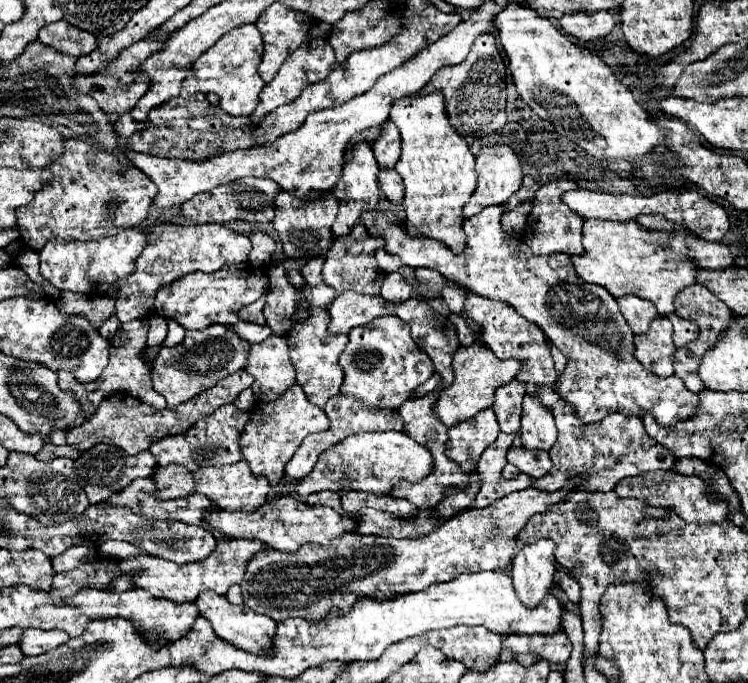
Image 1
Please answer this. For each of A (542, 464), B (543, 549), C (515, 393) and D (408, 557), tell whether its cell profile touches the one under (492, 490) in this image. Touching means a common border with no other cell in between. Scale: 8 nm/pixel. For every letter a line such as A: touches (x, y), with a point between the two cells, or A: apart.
A: touches (527, 475)
B: apart
C: touches (511, 433)
D: touches (499, 498)

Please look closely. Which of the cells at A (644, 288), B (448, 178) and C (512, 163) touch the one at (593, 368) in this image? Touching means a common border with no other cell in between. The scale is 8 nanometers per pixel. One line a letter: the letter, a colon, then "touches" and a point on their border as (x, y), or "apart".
A: touches (590, 282)
B: touches (440, 241)
C: touches (482, 209)

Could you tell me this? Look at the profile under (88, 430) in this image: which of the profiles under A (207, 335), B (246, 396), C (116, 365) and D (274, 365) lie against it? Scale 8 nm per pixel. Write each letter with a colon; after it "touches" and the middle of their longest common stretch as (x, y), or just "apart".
A: touches (206, 389)
B: touches (239, 393)
C: touches (133, 397)
D: touches (251, 375)

